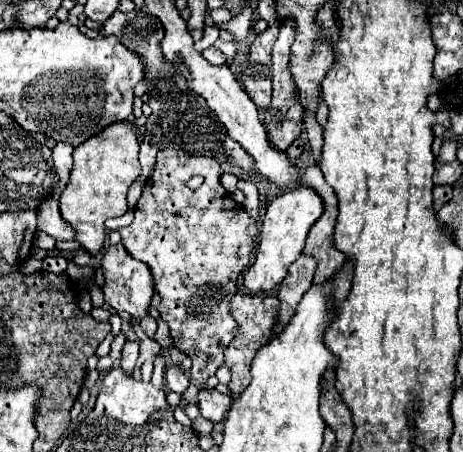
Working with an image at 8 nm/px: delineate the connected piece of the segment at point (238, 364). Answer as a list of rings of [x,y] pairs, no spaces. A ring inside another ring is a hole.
[[[237,292],[233,296],[233,302],[231,302],[231,314],[239,326],[239,332],[237,336],[231,340],[231,344],[225,348],[225,366],[231,370],[231,382],[227,384],[229,390],[239,396],[251,382],[251,362],[253,362],[253,356],[257,354],[257,350],[261,346],[265,346],[271,338],[271,328],[273,324],[277,322],[277,298],[275,296],[267,296],[267,294],[247,294],[247,292]]]

